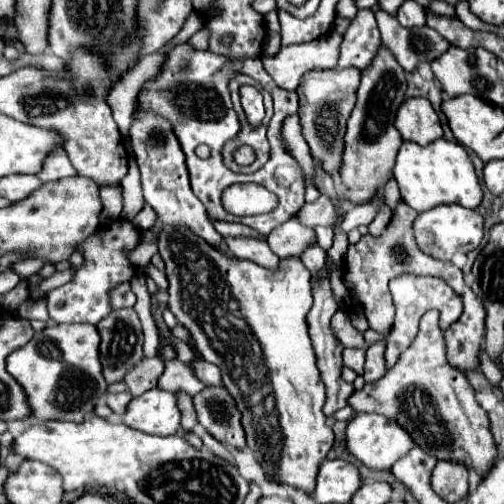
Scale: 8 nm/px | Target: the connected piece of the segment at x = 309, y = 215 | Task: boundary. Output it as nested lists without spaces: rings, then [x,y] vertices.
[[[322,194],[316,202],[304,204],[302,212],[298,212],[296,218],[300,222],[304,222],[306,226],[310,226],[310,228],[334,226],[338,222],[338,218],[340,218],[340,212],[338,212],[336,204],[326,194]]]

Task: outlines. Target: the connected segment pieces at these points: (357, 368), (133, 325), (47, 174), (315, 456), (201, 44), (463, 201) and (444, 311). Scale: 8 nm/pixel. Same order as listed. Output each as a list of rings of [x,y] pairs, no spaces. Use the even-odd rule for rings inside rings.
[[[344,348],[344,366],[352,368],[356,374],[364,372],[364,356],[366,350],[354,350],[354,348]]]
[[[122,308],[106,316],[96,328],[100,334],[102,374],[108,384],[114,384],[144,356],[142,326],[132,308]]]
[[[54,152],[54,156],[50,156],[50,160],[46,160],[44,170],[38,174],[38,178],[42,182],[56,182],[68,176],[76,176],[78,172],[74,170],[74,166],[70,164],[68,156],[64,152]]]
[[[164,226],[158,248],[170,282],[168,308],[176,320],[188,328],[202,358],[220,368],[224,386],[242,414],[246,444],[264,468],[266,480],[294,486],[310,496],[314,492],[318,468],[334,444],[334,432],[322,412],[326,388],[316,366],[316,354],[306,324],[306,314],[312,308],[308,268],[300,258],[290,256],[282,258],[276,270],[268,270],[250,260],[222,254],[184,228]]]
[[[203,28],[192,36],[187,43],[198,49],[208,49],[209,30]]]
[[[444,138],[428,144],[426,148],[414,142],[404,142],[396,156],[394,178],[398,182],[402,200],[416,212],[426,212],[440,204],[460,204],[476,210],[482,202],[482,186],[468,152],[458,142]]]
[[[398,276],[390,282],[390,292],[392,292],[392,298],[394,298],[394,304],[396,304],[396,320],[394,320],[394,326],[392,326],[392,332],[388,336],[388,346],[386,346],[386,366],[392,368],[400,354],[412,344],[412,340],[416,338],[418,334],[418,322],[420,318],[436,308],[440,312],[440,328],[442,330],[448,330],[450,324],[454,324],[460,314],[462,314],[462,296],[456,294],[442,278],[430,278],[430,276]]]

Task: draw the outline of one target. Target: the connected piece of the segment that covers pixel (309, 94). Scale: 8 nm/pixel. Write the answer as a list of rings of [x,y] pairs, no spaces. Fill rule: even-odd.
[[[342,68],[342,70],[312,70],[302,76],[298,86],[300,90],[300,126],[302,134],[312,150],[312,156],[320,162],[322,170],[330,176],[336,176],[342,166],[342,150],[344,150],[344,134],[346,134],[346,120],[356,104],[356,90],[360,84],[360,70],[358,68]]]

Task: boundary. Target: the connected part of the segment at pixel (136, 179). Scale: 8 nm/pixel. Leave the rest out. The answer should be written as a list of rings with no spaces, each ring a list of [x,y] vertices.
[[[130,156],[130,168],[126,178],[122,180],[122,194],[124,194],[124,210],[122,210],[122,218],[134,220],[134,216],[144,208],[144,196],[142,196],[142,188],[140,188],[140,172],[138,166],[134,162],[134,158]]]

